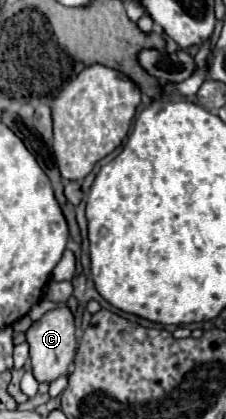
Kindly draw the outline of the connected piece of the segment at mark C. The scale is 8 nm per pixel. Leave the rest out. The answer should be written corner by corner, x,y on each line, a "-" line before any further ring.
59,306
57,310
47,312
41,320
33,322
33,326
27,330
27,342
29,342
29,356
31,356
31,368
37,382
53,382
59,376
67,374
67,368
73,362
77,342
75,342
75,324
73,314
67,306

